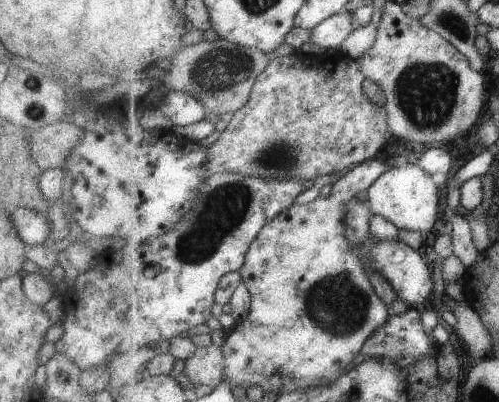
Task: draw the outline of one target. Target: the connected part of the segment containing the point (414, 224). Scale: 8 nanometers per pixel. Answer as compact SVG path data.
M417 161L402 167L393 165L368 191L373 213L389 218L389 221L395 223L400 229L420 231L424 235L435 225L441 225L443 222L442 214L439 211L439 205L441 205L439 203L441 201L439 183Z

